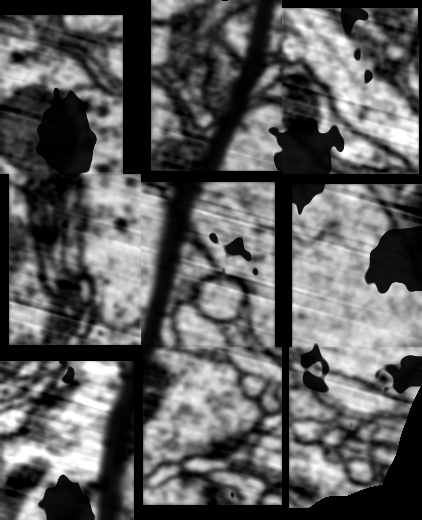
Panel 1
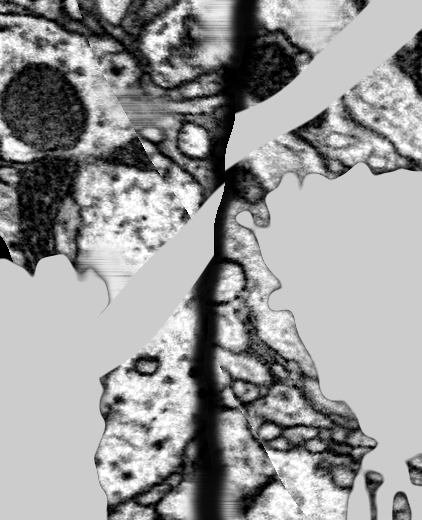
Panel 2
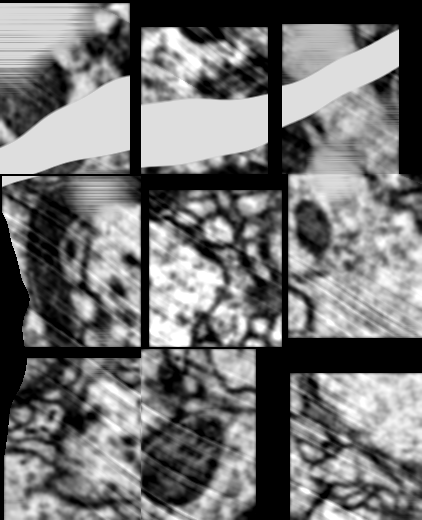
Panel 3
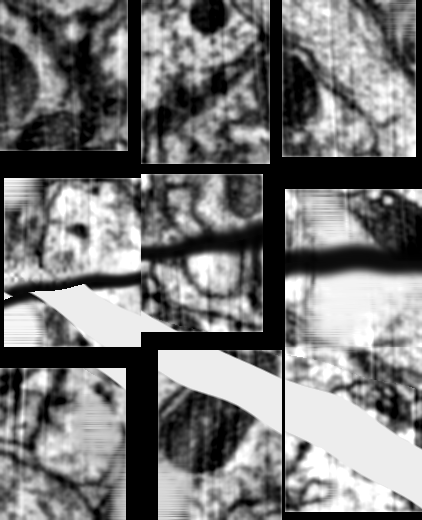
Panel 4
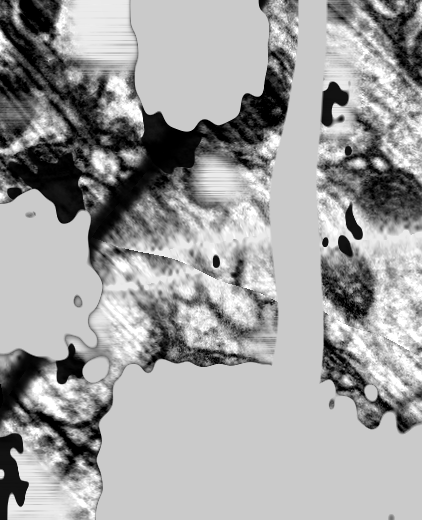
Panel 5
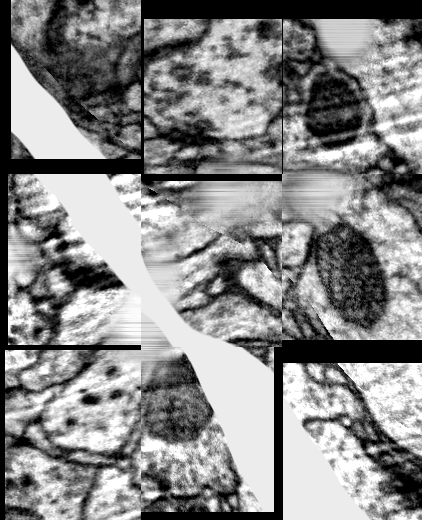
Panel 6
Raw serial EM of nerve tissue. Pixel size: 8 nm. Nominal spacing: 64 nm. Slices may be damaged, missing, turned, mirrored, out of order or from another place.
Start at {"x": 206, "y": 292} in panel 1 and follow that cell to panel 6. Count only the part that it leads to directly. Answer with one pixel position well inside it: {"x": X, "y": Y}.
{"x": 293, "y": 241}

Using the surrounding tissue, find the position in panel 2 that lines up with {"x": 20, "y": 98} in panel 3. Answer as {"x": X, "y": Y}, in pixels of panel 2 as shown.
{"x": 33, "y": 117}

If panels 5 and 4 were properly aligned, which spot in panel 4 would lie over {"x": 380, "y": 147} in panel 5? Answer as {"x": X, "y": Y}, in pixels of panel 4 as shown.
{"x": 374, "y": 148}

